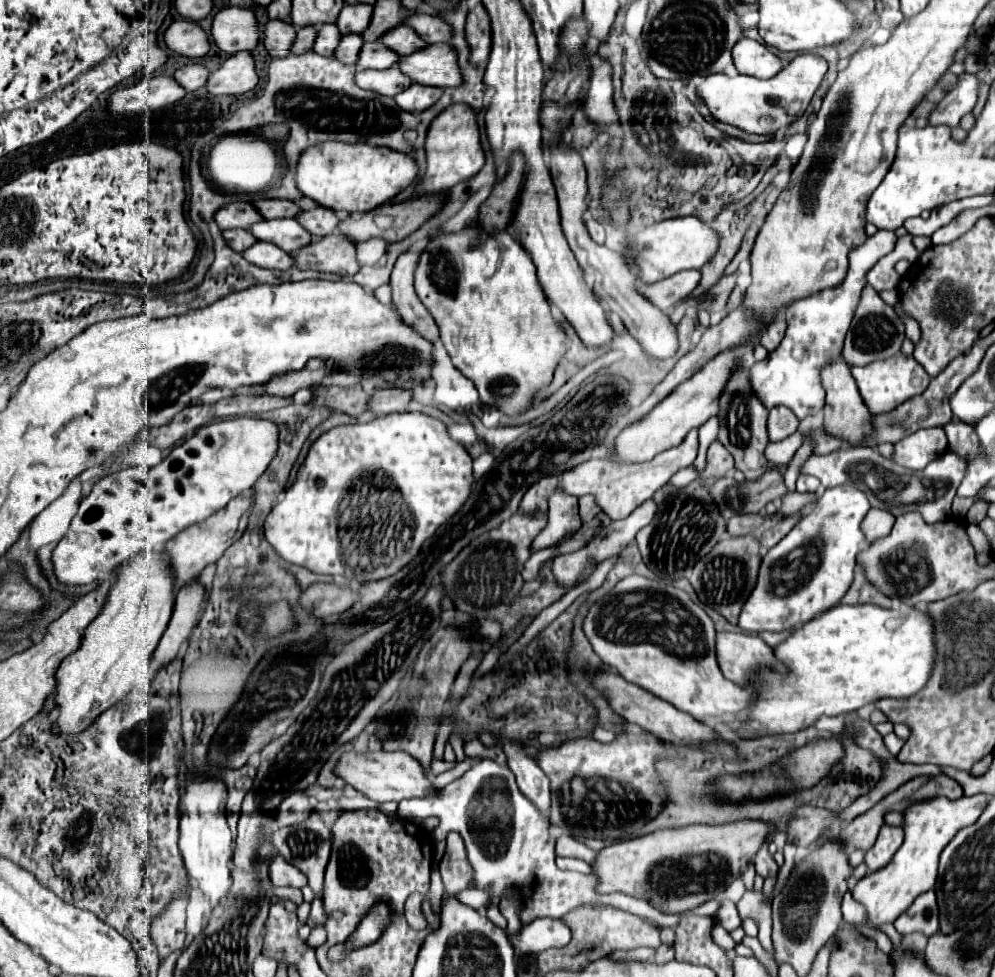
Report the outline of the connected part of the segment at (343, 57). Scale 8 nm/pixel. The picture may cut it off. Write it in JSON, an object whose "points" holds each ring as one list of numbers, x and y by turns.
{"points":[[348,34,348,36,342,38,342,42,340,42,334,58,338,58,338,60,344,62,344,64,356,64,362,44,364,44,362,36,358,36,358,34]]}

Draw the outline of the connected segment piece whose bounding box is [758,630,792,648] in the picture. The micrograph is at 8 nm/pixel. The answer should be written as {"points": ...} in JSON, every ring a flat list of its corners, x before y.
{"points":[[786,630,786,632,760,632,758,636,770,646,770,648,774,648,774,646,778,646,782,640,786,640,786,636,790,636,792,634,792,630]]}

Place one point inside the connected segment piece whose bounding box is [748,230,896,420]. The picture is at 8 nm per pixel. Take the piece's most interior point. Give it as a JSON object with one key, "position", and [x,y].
{"position":[790,376]}

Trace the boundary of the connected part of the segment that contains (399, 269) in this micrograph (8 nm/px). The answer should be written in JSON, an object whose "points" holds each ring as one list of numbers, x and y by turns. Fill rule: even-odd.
{"points":[[406,250,398,256,394,270,392,270,392,280,390,280,392,300,394,300,394,306,400,314,400,318,408,326,414,326,414,330,418,330,418,334,422,334,426,340,436,344,436,340,440,336,438,326,414,292,414,270,420,260,420,254,422,254,422,250,418,250,418,252]]}

